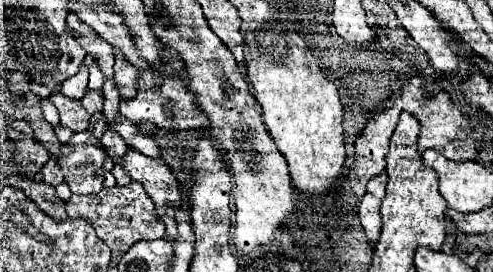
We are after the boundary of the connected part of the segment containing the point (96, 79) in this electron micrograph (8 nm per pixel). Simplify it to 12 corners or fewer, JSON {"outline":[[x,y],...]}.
{"outline":[[97,60],[89,66],[89,88],[101,90],[103,70]]}

